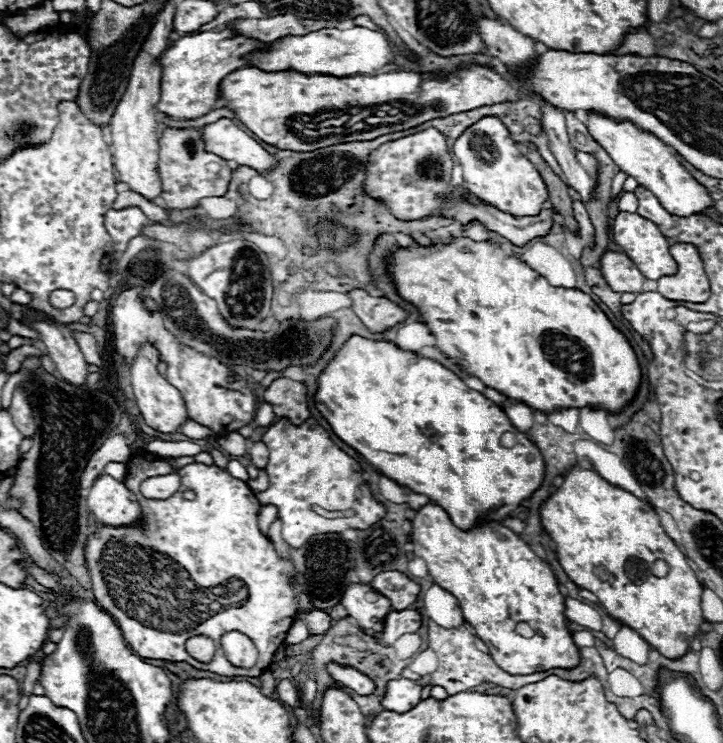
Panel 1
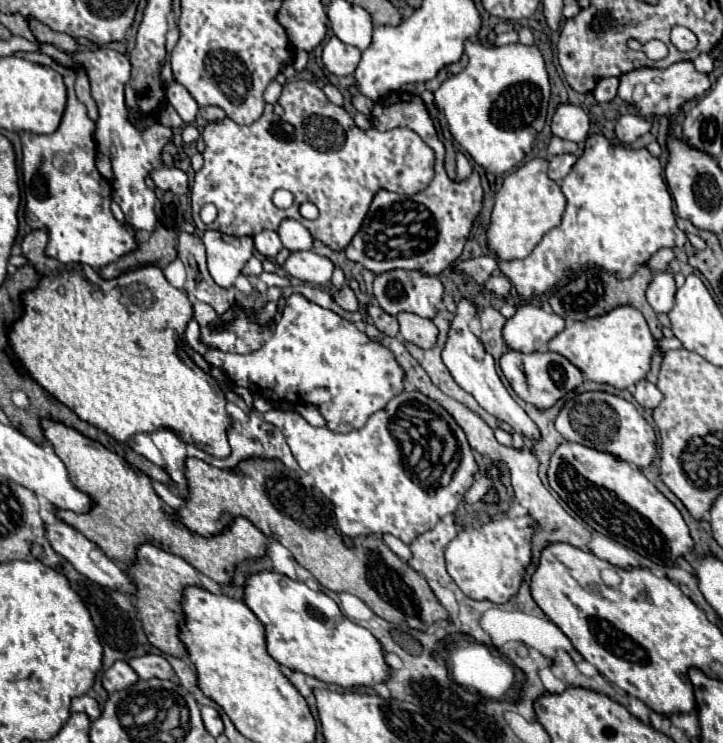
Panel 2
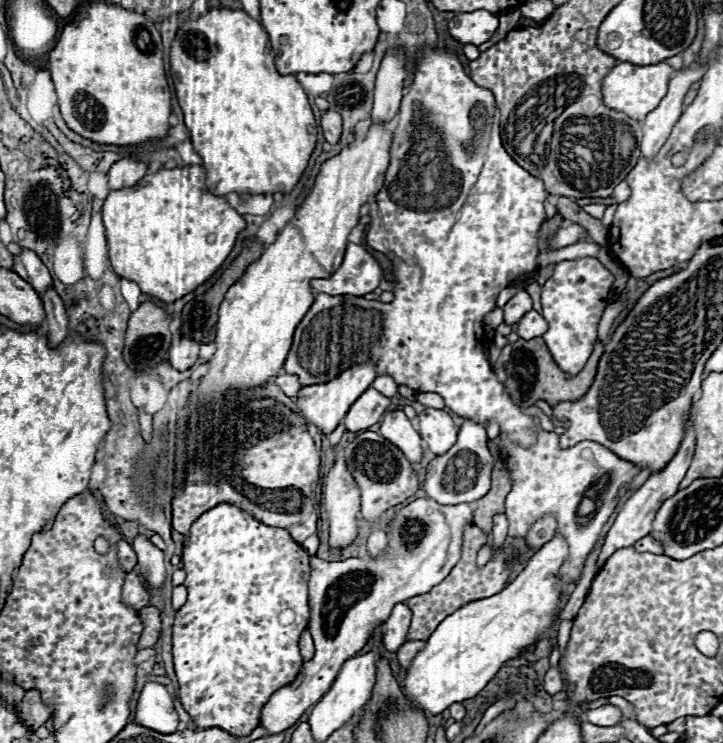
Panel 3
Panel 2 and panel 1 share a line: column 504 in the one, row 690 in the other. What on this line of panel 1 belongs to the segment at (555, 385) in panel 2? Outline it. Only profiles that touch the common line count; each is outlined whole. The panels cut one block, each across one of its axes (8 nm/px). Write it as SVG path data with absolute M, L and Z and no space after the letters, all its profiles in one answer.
M330 662L326 668L334 680L338 680L344 688L354 690L360 696L368 696L376 690L376 684L364 672L352 668L352 666L340 666L336 662Z

